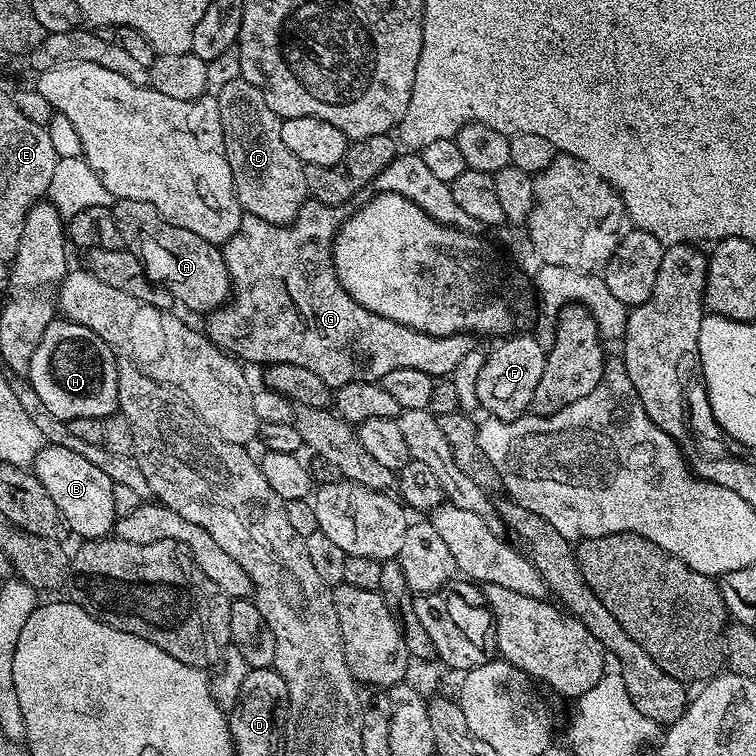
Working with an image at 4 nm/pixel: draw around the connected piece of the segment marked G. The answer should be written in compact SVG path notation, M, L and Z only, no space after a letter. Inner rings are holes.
M309 199L300 205L296 219L291 224L283 226L271 224L270 222L262 222L262 218L258 218L257 216L241 215L238 230L222 246L226 270L229 271L229 278L231 280L231 297L223 307L207 313L206 320L208 320L208 328L206 327L206 335L208 339L213 340L224 352L227 352L229 356L240 362L249 360L252 364L260 364L259 366L267 366L270 364L302 366L306 370L311 370L313 374L318 374L318 378L322 378L322 382L326 382L328 387L333 390L350 382L379 382L386 374L390 374L390 370L422 370L425 374L430 374L434 378L451 377L452 372L458 366L458 362L462 362L462 358L466 358L466 354L474 351L474 344L472 344L473 337L471 335L431 336L425 332L414 330L410 326L402 326L398 322L394 322L390 318L382 318L378 314L366 310L366 306L354 302L352 295L342 286L342 282L338 278L336 267L334 266L332 244L336 241L336 235L338 234L340 225L353 212L354 208L351 203L330 205Z

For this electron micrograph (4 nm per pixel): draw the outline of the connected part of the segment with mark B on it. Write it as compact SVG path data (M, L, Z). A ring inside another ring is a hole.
M45 443L42 450L38 450L38 458L30 465L31 471L35 472L38 482L42 482L46 494L58 506L60 515L64 517L65 525L73 528L78 535L84 536L85 541L105 539L115 529L117 522L116 511L114 510L113 482L98 466L93 466L82 454L74 454L74 450L66 450L66 446Z

